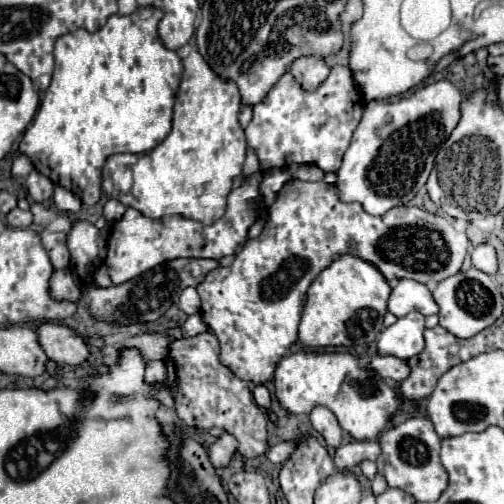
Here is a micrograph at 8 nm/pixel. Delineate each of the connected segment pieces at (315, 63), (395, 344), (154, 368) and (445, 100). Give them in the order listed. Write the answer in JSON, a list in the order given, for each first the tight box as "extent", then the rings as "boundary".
[{"extent":[288,54,330,88],"boundary":[[[310,54],[310,56],[300,56],[296,58],[288,70],[292,72],[292,76],[302,84],[302,88],[316,88],[316,84],[320,84],[324,80],[324,76],[328,76],[330,72],[330,66],[326,64],[324,56],[316,56],[316,54]]]},{"extent":[378,312,424,360],"boundary":[[[410,312],[398,318],[392,326],[384,328],[378,338],[378,354],[394,354],[404,360],[424,350],[424,316]]]},{"extent":[146,362,166,382],"boundary":[[[148,362],[148,366],[146,366],[146,382],[164,382],[164,380],[166,380],[164,362]]]},{"extent":[336,80,462,216],"boundary":[[[440,80],[416,90],[412,98],[402,98],[398,102],[366,102],[362,120],[336,172],[338,198],[342,202],[358,202],[368,214],[376,216],[408,204],[426,184],[438,148],[460,122],[462,100],[460,86]]]}]

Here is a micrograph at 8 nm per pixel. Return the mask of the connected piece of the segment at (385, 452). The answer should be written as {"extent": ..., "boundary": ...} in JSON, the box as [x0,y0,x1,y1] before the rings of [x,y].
{"extent":[376,416,448,502],"boundary":[[[426,416],[410,418],[398,426],[392,426],[388,432],[382,432],[378,440],[382,454],[376,464],[388,486],[412,494],[418,502],[434,502],[440,498],[448,486],[448,472],[440,462],[440,436]]]}

